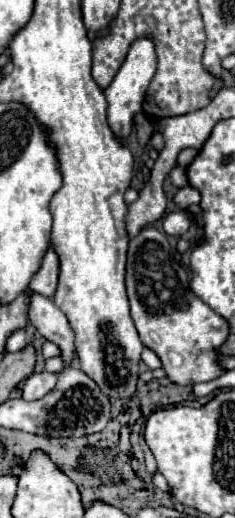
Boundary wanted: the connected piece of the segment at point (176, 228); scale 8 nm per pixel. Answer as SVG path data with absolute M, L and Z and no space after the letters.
M178 210L178 212L172 212L164 218L164 232L166 234L172 234L172 236L182 236L186 230L190 228L190 218L186 212Z

